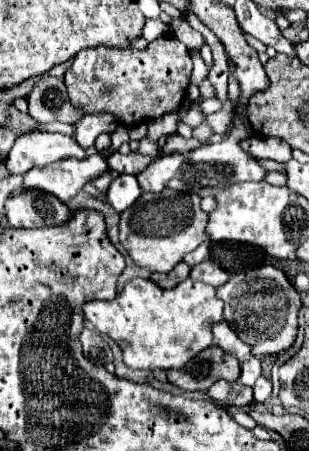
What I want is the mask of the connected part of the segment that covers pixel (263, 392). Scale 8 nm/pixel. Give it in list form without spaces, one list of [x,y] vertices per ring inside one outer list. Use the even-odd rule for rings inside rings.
[[[260,377],[256,381],[256,385],[254,385],[254,401],[262,403],[262,401],[266,401],[270,397],[270,393],[272,393],[272,383],[266,377]]]

